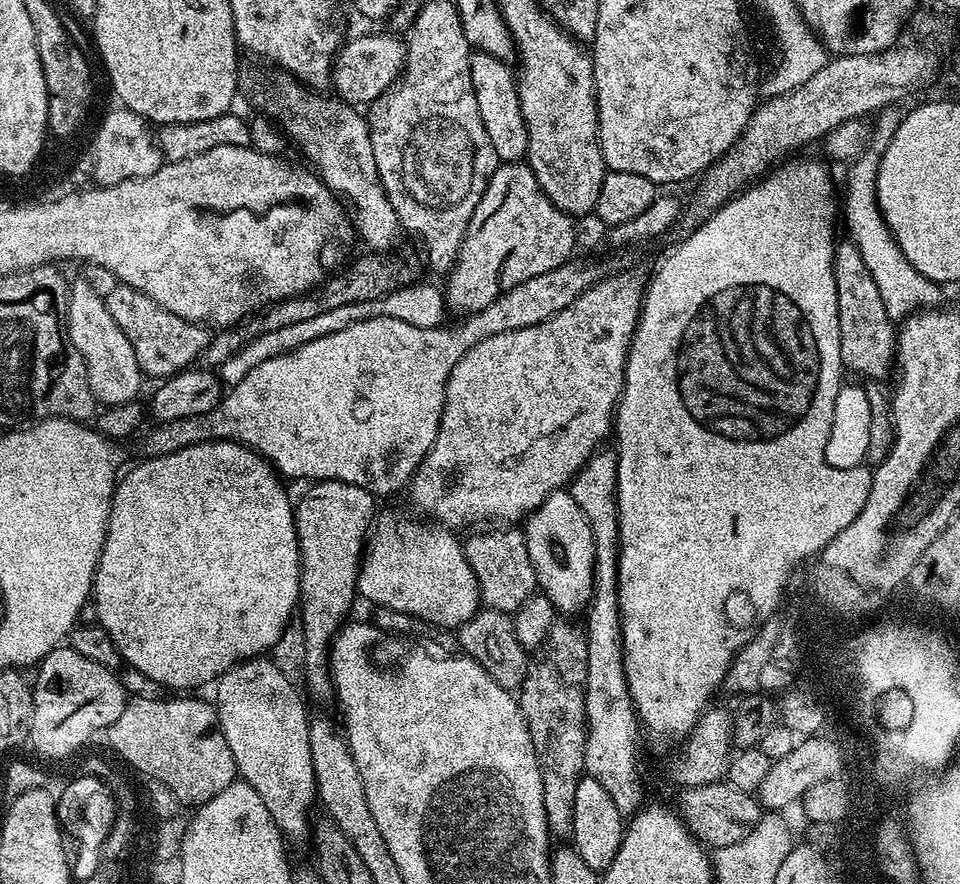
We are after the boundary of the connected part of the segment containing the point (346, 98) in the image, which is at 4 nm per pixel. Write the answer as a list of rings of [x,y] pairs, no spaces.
[[[391,31],[372,32],[369,36],[356,36],[353,40],[345,39],[339,52],[336,53],[336,60],[332,64],[331,87],[336,87],[335,95],[344,103],[353,106],[370,106],[378,97],[384,95],[400,79],[404,71],[404,49],[405,41],[400,40]]]

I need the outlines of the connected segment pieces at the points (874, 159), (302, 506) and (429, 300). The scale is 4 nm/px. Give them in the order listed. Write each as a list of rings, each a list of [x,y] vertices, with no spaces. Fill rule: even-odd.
[[[884,110],[875,117],[876,126],[874,124],[871,129],[871,150],[864,151],[856,160],[847,165],[848,185],[844,188],[844,200],[842,196],[842,220],[843,223],[844,220],[848,223],[847,237],[854,246],[858,246],[858,254],[862,254],[862,259],[870,270],[870,278],[874,278],[878,286],[878,294],[882,294],[882,302],[886,306],[888,317],[894,322],[899,322],[914,312],[937,307],[941,303],[942,288],[930,278],[918,274],[914,266],[910,266],[906,254],[902,254],[902,250],[896,244],[896,239],[886,226],[884,215],[876,201],[876,179],[880,153],[886,150],[886,146],[894,138],[902,119],[901,113],[892,111],[896,110]]]
[[[318,480],[304,492],[301,500],[294,504],[296,513],[296,533],[300,551],[300,599],[298,601],[298,620],[304,623],[304,680],[308,683],[307,695],[316,700],[332,700],[334,689],[332,674],[328,670],[328,653],[332,639],[349,619],[348,611],[352,603],[358,600],[356,579],[360,573],[360,561],[364,554],[370,529],[377,515],[377,497],[362,486],[354,486],[341,480]]]
[[[413,282],[396,287],[392,293],[386,293],[376,300],[354,302],[344,306],[335,307],[326,313],[315,315],[314,318],[303,319],[302,322],[291,323],[278,330],[270,330],[260,337],[254,338],[244,348],[238,349],[236,353],[218,368],[218,376],[225,385],[237,384],[251,368],[258,366],[258,362],[266,362],[266,358],[274,358],[283,352],[294,350],[306,342],[314,342],[314,338],[326,338],[326,334],[334,334],[346,326],[350,326],[359,320],[366,318],[398,318],[402,322],[410,322],[421,326],[440,326],[445,323],[444,312],[446,313],[446,301],[441,289],[435,288],[432,284],[420,284]]]

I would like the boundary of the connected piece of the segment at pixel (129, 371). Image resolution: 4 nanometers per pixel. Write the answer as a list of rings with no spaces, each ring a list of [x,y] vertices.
[[[83,278],[73,279],[68,293],[68,337],[73,346],[82,354],[86,374],[90,382],[90,390],[101,405],[130,403],[140,395],[142,373],[138,366],[138,358],[134,358],[134,346],[130,346],[130,338],[122,334],[118,322],[110,318],[110,310],[106,310],[104,297],[94,294],[90,282]]]

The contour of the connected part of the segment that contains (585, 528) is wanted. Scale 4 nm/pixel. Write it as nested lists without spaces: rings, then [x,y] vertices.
[[[571,491],[551,492],[542,502],[542,506],[535,508],[531,516],[527,517],[522,531],[526,538],[526,550],[530,550],[530,562],[534,566],[539,591],[550,598],[557,613],[576,612],[579,608],[580,611],[587,609],[588,601],[592,598],[594,534],[590,530],[590,522],[586,514],[582,514],[578,502],[574,502]]]

